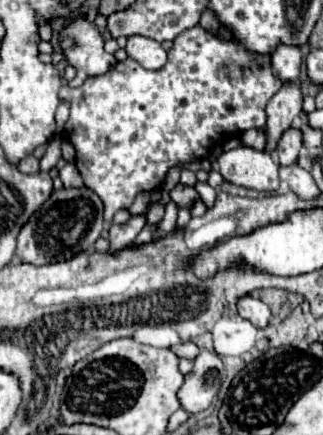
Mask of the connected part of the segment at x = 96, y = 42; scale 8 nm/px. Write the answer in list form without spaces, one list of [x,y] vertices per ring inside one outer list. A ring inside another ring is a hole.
[[[82,17],[66,25],[62,29],[60,39],[62,39],[62,53],[66,55],[68,63],[78,69],[76,77],[68,83],[70,87],[80,87],[88,77],[102,75],[116,65],[114,55],[104,51],[102,33]]]

